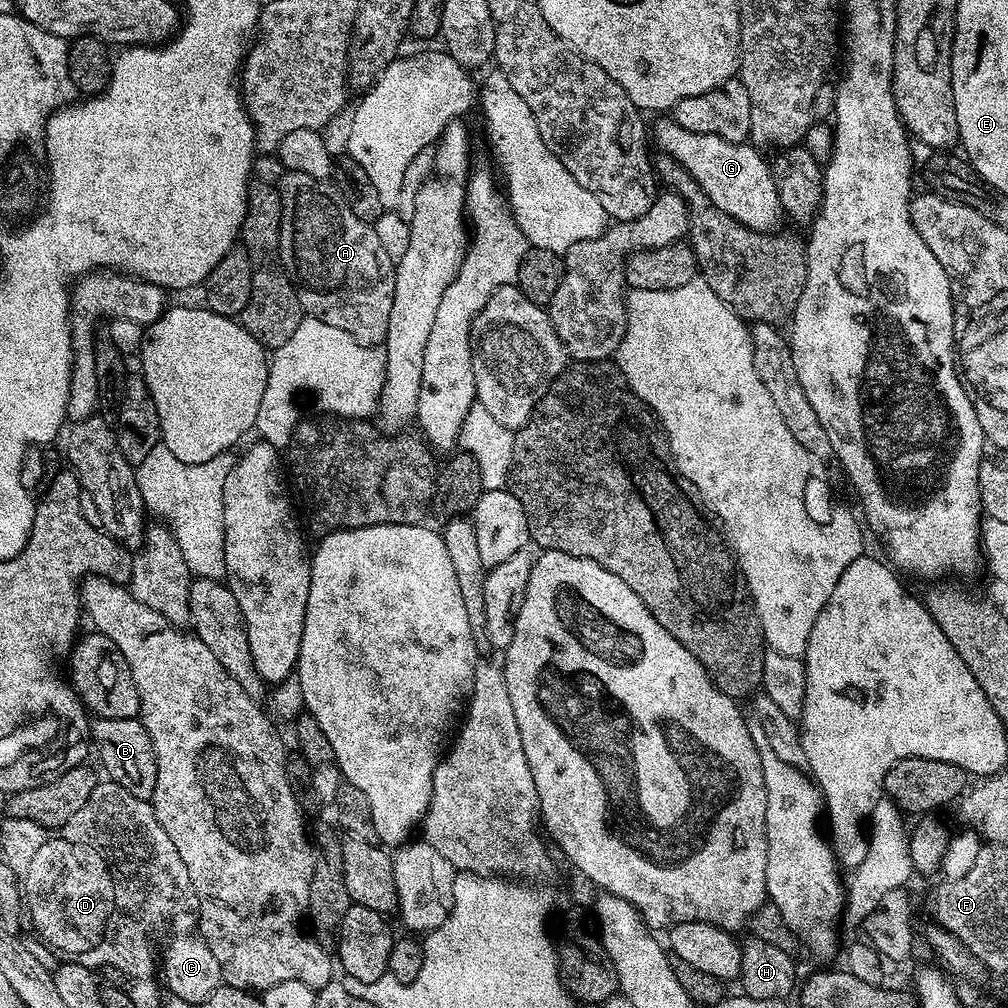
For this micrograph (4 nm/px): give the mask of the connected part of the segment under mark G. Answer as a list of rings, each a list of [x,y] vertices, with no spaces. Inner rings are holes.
[[[671,118],[657,120],[660,121],[656,124],[656,132],[654,128],[655,147],[657,144],[663,155],[674,157],[684,167],[708,195],[713,206],[756,232],[775,232],[781,227],[780,218],[785,213],[769,161],[764,161],[751,143],[735,144],[714,134],[698,134],[694,130],[686,130],[686,126],[678,126],[678,122]]]

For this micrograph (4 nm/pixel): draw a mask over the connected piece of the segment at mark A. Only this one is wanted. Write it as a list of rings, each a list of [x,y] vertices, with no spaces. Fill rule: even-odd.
[[[285,171],[283,175],[284,177],[278,180],[282,198],[278,260],[283,271],[290,274],[300,305],[307,315],[330,326],[338,326],[338,330],[346,330],[346,334],[353,336],[359,344],[383,345],[390,326],[390,306],[394,306],[396,266],[378,240],[373,225],[367,224],[354,214],[347,204],[347,198],[335,183],[301,172]]]

